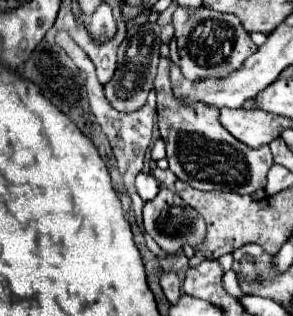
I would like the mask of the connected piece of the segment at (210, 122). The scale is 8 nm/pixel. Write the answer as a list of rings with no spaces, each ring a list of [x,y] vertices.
[[[160,59],[158,75],[156,75],[156,81],[154,81],[154,89],[156,89],[156,95],[158,95],[158,127],[160,127],[160,135],[166,143],[166,159],[170,161],[170,169],[176,173],[176,177],[186,181],[194,189],[200,189],[200,191],[220,191],[222,189],[222,191],[234,191],[234,193],[240,193],[240,195],[250,195],[258,189],[264,189],[266,187],[266,173],[272,167],[270,147],[264,145],[260,149],[250,149],[248,145],[236,141],[220,125],[218,109],[214,109],[214,107],[194,103],[194,105],[184,109],[184,105],[180,105],[172,95],[168,73],[170,73],[170,61]]]

